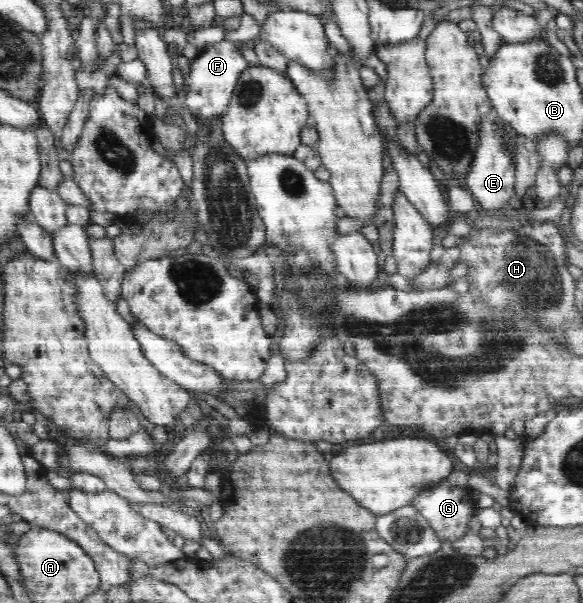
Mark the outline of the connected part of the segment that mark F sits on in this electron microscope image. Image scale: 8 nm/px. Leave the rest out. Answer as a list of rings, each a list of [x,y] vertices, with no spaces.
[[[223,40],[207,45],[192,60],[188,79],[189,91],[183,102],[198,122],[208,122],[209,119],[223,116],[229,106],[242,72],[251,65],[241,55],[241,46],[242,44],[239,42],[232,43]]]

